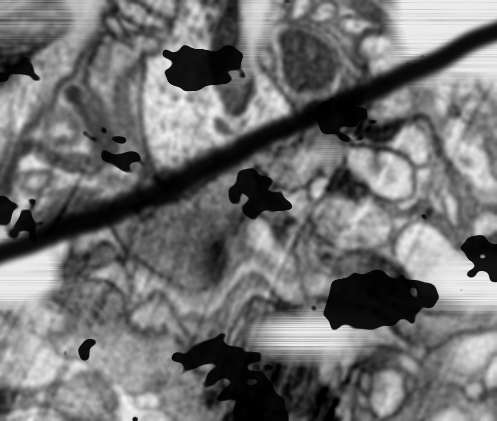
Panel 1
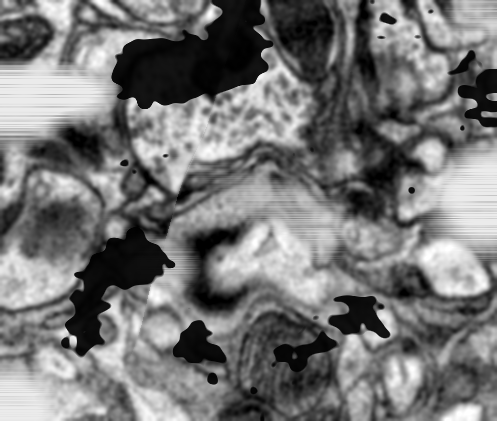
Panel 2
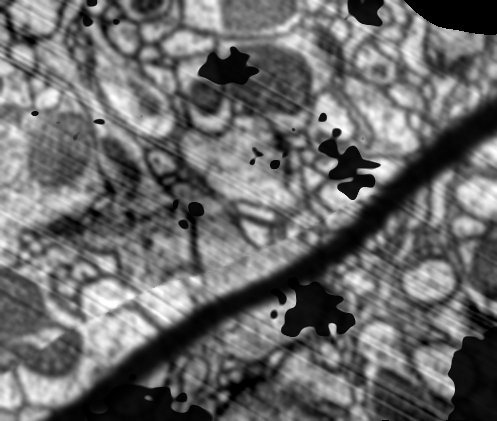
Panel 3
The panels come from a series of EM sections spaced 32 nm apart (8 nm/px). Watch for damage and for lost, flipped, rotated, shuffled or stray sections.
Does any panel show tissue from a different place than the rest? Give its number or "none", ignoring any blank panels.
3

